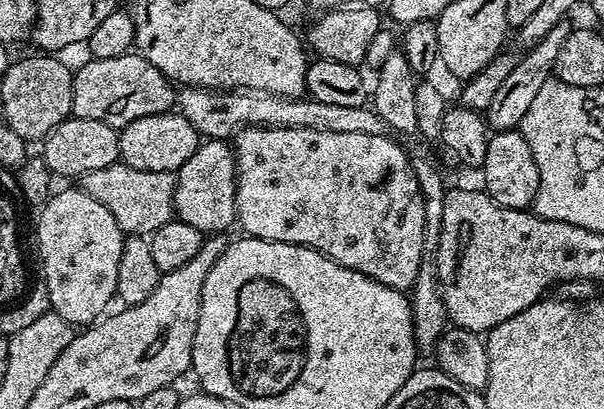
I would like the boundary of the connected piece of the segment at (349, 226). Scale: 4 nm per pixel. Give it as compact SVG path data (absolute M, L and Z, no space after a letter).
M248 125L232 138L231 144L237 155L237 219L236 224L245 228L250 237L306 245L323 255L327 255L335 263L347 267L351 271L359 271L379 283L392 289L412 290L415 279L419 275L421 258L425 251L425 212L423 199L419 191L417 177L413 174L410 154L405 154L389 135L343 135L339 131L315 131L303 127L263 127Z

